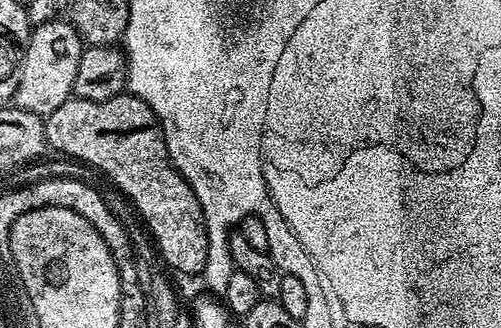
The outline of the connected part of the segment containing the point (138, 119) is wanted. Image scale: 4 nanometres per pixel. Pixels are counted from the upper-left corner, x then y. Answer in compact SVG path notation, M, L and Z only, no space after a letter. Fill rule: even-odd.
M123 93L113 95L111 99L68 98L51 115L45 116L46 142L55 147L57 154L69 157L87 168L99 167L113 186L123 192L133 204L145 230L152 236L153 246L160 256L161 262L179 271L182 275L197 276L206 260L206 227L202 224L202 210L192 193L190 186L184 181L182 174L175 169L166 153L166 142L162 136L162 128L152 109L135 95Z

